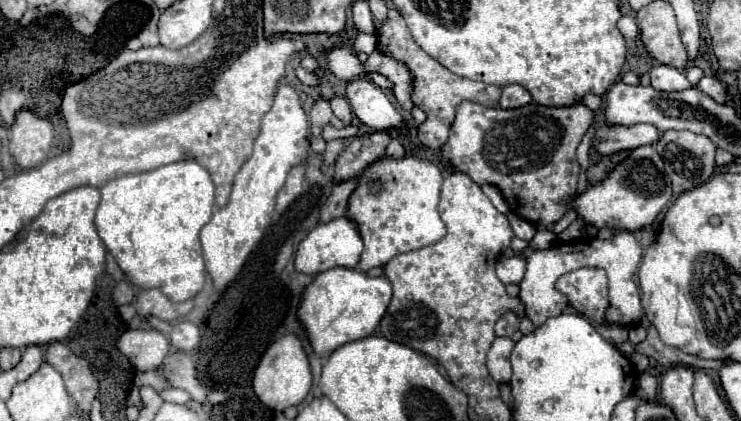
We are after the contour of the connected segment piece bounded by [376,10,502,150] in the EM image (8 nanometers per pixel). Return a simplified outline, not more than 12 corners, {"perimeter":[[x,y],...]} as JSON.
{"perimeter":[[388,12],[378,50],[414,74],[426,112],[418,140],[442,148],[462,100],[498,106],[502,90],[460,78],[428,56],[404,18]]}

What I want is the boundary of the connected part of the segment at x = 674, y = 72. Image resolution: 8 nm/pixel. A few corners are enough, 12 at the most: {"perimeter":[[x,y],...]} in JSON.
{"perimeter":[[672,66],[650,68],[654,90],[690,88],[686,76]]}

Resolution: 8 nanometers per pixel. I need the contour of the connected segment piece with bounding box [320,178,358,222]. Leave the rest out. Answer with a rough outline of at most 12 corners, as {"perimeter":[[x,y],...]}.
{"perimeter":[[358,180],[338,182],[320,210],[320,222],[340,218]]}

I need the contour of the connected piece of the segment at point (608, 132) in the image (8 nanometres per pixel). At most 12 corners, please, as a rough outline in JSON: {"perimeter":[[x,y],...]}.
{"perimeter":[[652,124],[596,126],[598,156],[658,142]]}

